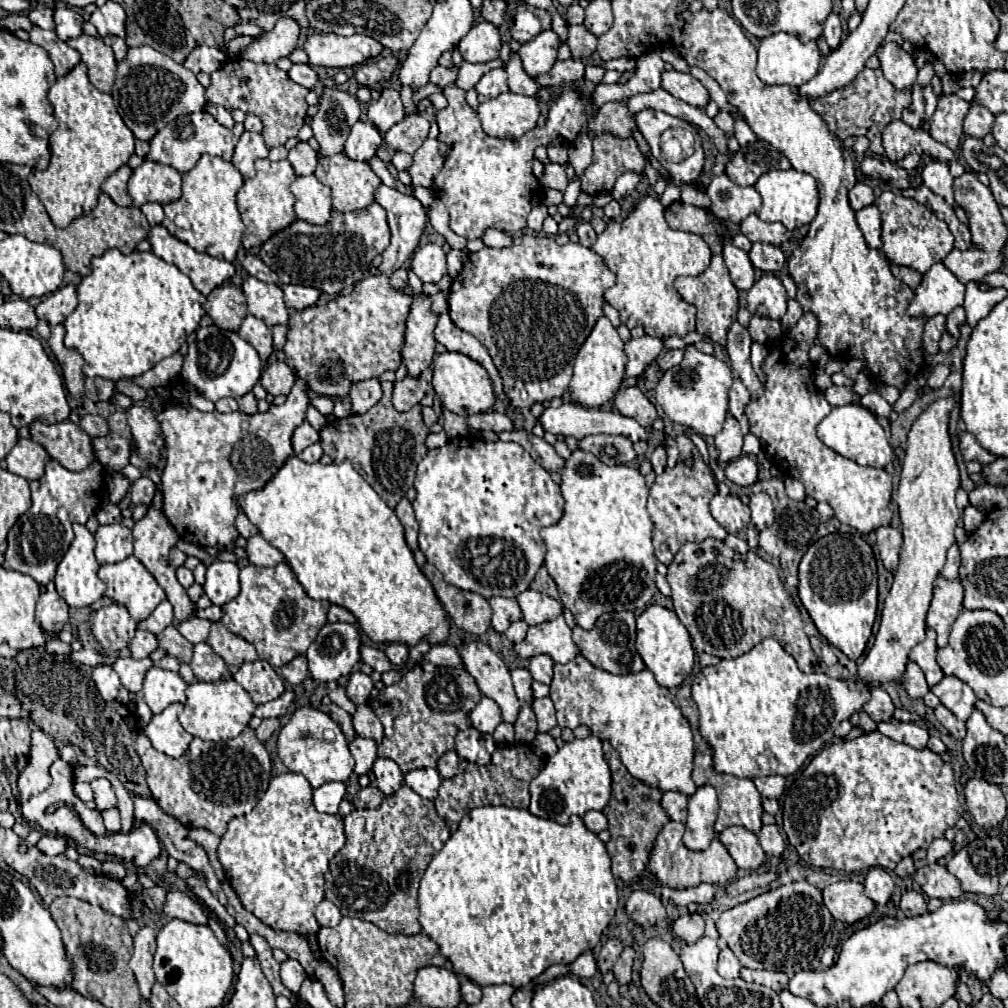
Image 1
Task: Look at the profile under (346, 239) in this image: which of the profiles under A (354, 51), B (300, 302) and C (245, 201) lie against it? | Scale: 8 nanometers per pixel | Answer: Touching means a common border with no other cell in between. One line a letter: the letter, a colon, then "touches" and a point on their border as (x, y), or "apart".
A: apart
B: touches (304, 285)
C: touches (279, 230)

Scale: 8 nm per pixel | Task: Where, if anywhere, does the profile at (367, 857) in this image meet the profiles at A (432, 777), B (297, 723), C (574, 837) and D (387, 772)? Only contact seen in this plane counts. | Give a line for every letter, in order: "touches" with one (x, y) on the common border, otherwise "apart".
A: touches (417, 792)
B: apart
C: touches (421, 879)
D: touches (394, 792)

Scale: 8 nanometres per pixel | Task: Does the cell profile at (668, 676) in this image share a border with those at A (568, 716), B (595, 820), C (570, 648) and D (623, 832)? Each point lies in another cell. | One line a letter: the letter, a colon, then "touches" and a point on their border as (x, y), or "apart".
A: touches (657, 681)
B: apart
C: apart
D: apart

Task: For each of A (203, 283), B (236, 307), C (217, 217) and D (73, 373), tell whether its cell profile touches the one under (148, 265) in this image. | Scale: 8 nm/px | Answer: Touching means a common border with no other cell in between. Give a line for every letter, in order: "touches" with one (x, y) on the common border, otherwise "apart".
A: touches (179, 270)
B: touches (203, 305)
C: apart
D: touches (74, 348)

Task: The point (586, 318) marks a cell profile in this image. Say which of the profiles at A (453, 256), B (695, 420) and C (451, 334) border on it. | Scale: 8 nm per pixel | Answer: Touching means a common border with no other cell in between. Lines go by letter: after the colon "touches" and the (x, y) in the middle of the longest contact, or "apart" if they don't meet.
A: touches (461, 267)
B: apart
C: touches (487, 352)

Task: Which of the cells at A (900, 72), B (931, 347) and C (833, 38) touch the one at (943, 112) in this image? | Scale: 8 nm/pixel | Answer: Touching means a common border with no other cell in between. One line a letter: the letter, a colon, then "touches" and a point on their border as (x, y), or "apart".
A: apart
B: apart
C: apart

